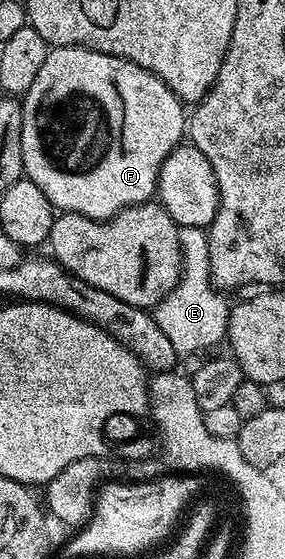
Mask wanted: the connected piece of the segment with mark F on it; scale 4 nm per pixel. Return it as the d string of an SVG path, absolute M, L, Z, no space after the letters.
M86 46L52 47L47 60L43 60L43 68L39 68L39 76L35 76L35 84L31 84L31 88L23 95L21 111L23 112L21 147L23 148L24 177L39 184L43 196L47 196L54 211L82 214L85 218L94 218L97 222L115 216L129 206L138 206L141 202L150 201L157 193L157 177L163 160L167 160L170 152L182 145L187 134L186 107L181 99L175 96L175 92L171 92L171 88L167 88L167 84L163 84L163 80L159 80L159 76L155 76L147 68L139 68L139 64L135 64L131 60L104 54L98 50L89 50Z

